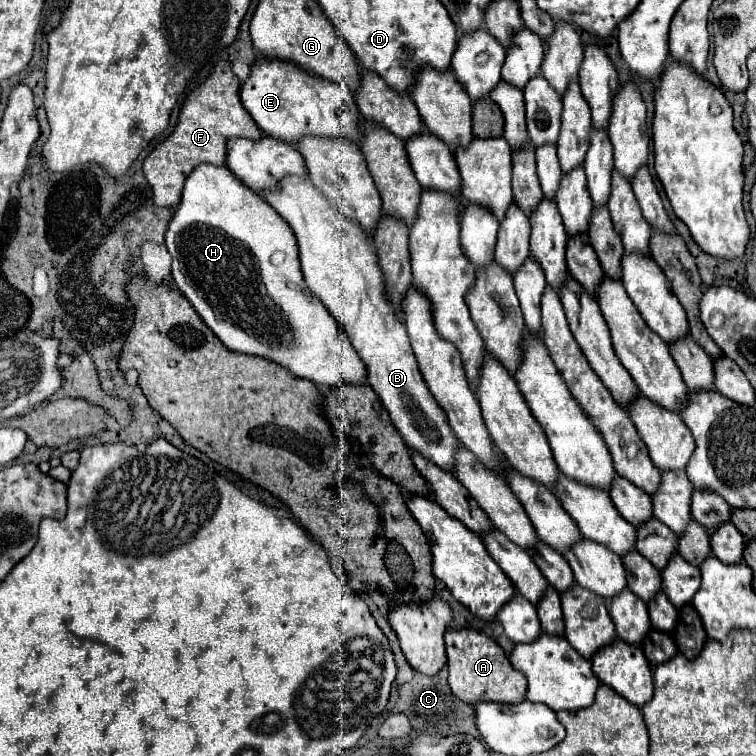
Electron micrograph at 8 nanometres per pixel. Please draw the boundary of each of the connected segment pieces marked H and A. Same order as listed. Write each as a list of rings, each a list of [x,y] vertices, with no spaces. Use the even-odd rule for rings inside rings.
[[[200,163],[188,175],[182,199],[166,231],[166,247],[172,255],[172,277],[176,287],[228,349],[272,359],[284,365],[292,375],[312,379],[316,385],[336,387],[340,379],[344,383],[362,383],[362,377],[366,377],[366,367],[362,365],[344,333],[336,327],[334,317],[326,311],[320,299],[316,299],[316,295],[308,291],[302,279],[298,247],[288,223],[284,223],[284,219],[280,219],[280,215],[276,215],[276,211],[260,195],[256,195],[250,187],[236,179],[236,175],[232,175],[226,165]],[[250,275],[256,275],[264,283],[266,297],[270,297],[276,309],[280,309],[282,319],[292,333],[290,341],[272,337],[262,323],[250,323]]]
[[[448,627],[448,633],[444,637],[446,637],[446,657],[450,669],[448,683],[456,697],[464,699],[470,705],[476,701],[518,703],[524,699],[526,679],[518,669],[512,667],[498,641],[494,641],[484,631],[472,627],[462,627],[462,629]]]

